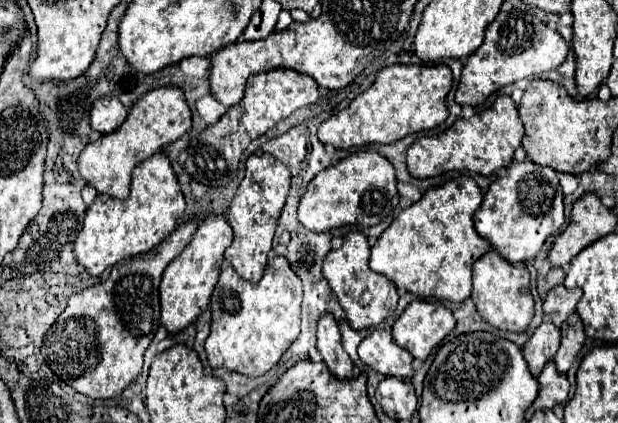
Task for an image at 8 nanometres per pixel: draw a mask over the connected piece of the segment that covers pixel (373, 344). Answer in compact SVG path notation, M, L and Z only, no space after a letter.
M378 328L370 332L358 346L360 360L378 370L384 376L396 376L406 378L412 376L412 354L404 348L400 348L394 340L388 328Z

